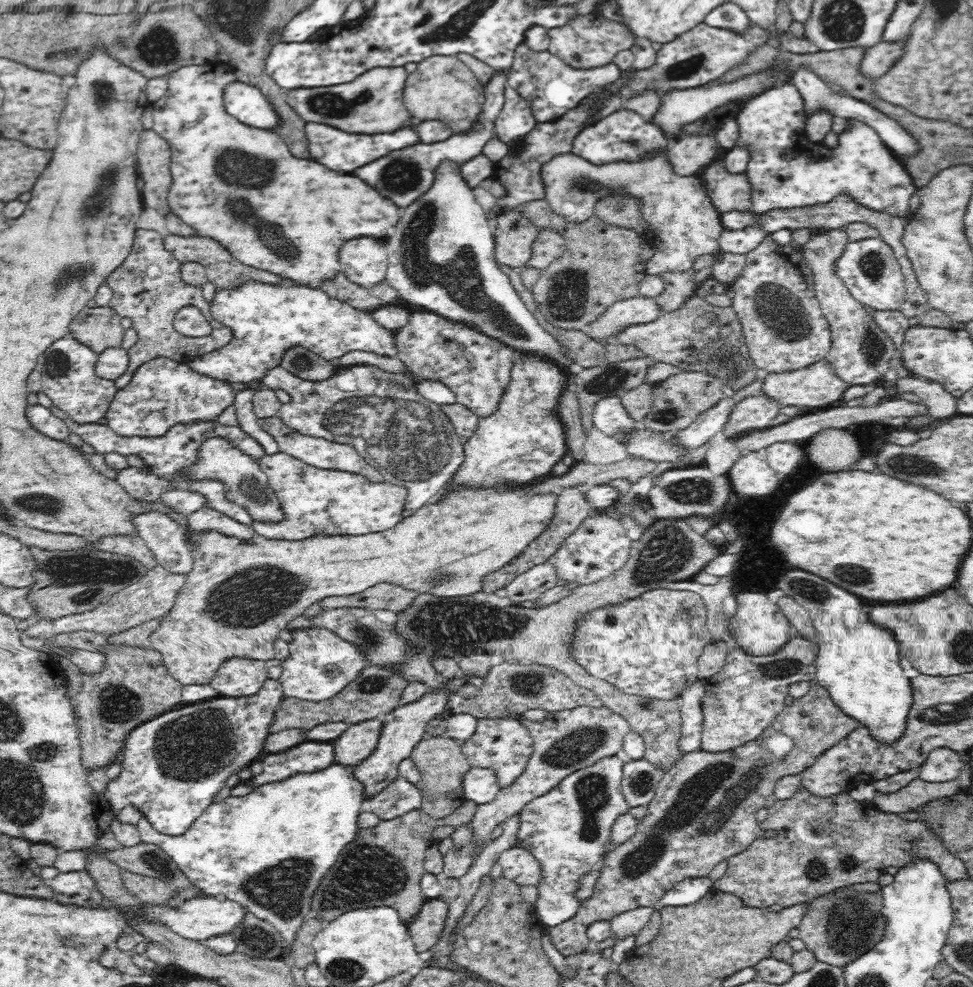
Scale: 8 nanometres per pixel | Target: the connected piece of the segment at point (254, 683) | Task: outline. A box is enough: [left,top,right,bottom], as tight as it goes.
[210,657,268,697]

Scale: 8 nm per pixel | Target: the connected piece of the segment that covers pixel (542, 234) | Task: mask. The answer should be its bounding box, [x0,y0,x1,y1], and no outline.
[526,229,566,271]

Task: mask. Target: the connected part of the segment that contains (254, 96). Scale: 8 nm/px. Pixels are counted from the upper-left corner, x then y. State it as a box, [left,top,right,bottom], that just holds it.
[222,80,282,131]

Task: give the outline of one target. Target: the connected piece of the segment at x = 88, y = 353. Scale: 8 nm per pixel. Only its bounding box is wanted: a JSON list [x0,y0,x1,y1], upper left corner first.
[36,336,117,423]

